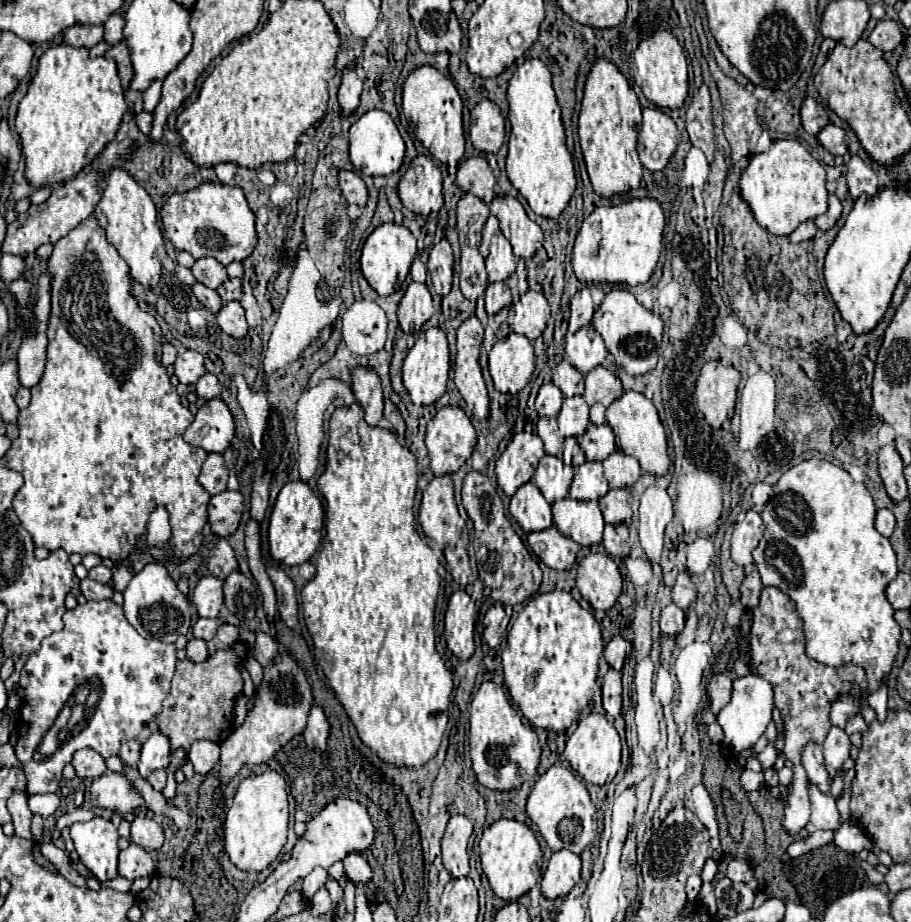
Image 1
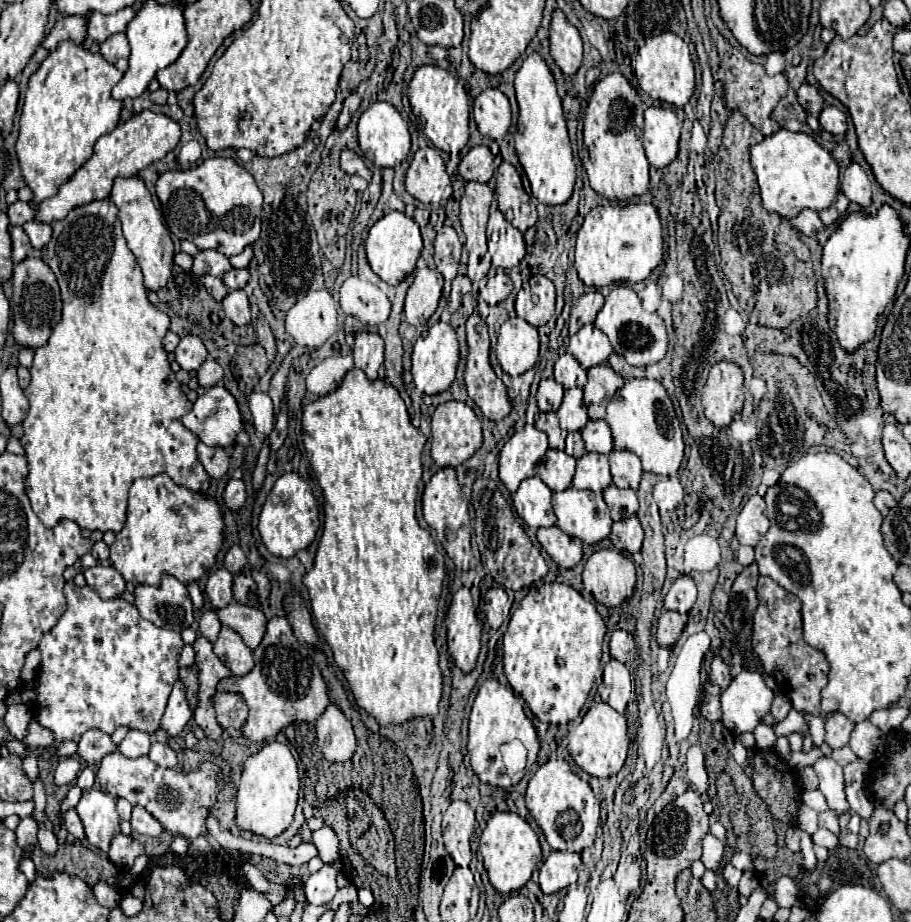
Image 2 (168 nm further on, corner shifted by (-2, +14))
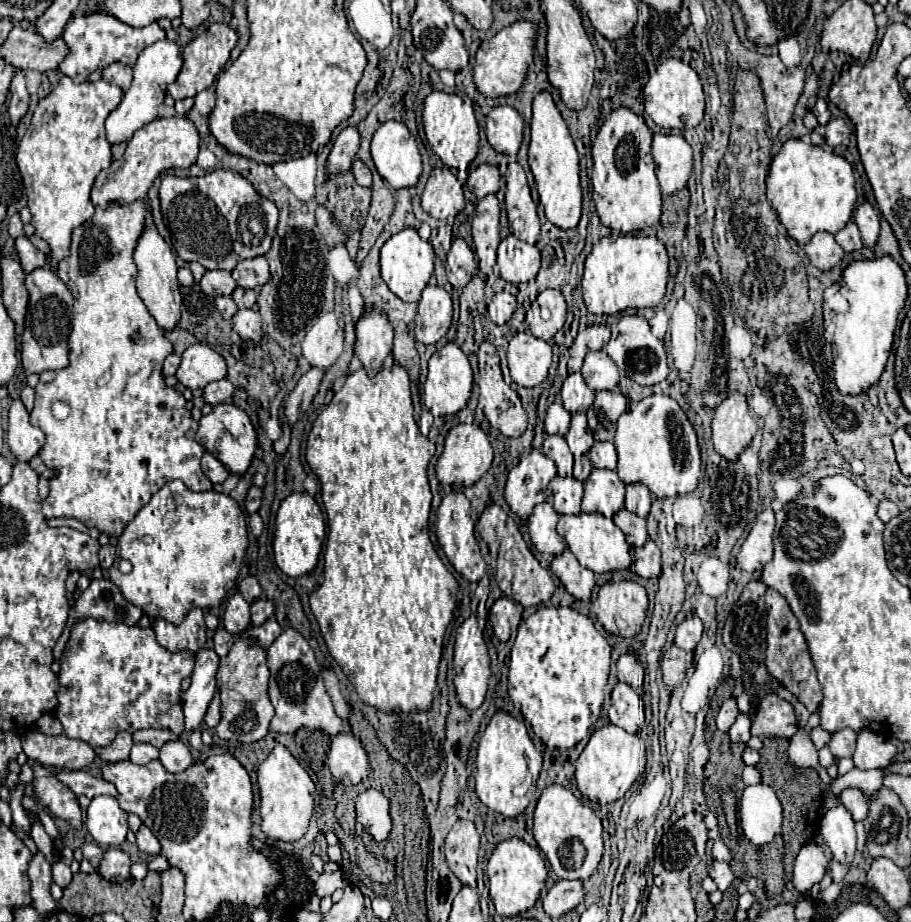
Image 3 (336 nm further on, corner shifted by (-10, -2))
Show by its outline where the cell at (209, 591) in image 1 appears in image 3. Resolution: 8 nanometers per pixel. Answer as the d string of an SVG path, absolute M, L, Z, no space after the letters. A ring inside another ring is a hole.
M234 594L224 610L224 628L232 636L236 636L248 630L248 626L250 626L250 604L240 594Z

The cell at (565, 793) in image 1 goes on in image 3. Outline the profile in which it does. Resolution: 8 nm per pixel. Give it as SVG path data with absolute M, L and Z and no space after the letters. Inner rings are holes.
M548 786L534 810L534 838L546 854L552 870L562 880L586 880L596 872L602 858L602 822L594 808L578 800L564 786Z

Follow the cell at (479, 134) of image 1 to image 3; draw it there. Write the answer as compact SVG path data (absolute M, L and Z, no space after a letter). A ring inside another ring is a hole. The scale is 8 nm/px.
M496 106L486 116L486 138L496 152L516 156L522 144L522 116L512 106Z

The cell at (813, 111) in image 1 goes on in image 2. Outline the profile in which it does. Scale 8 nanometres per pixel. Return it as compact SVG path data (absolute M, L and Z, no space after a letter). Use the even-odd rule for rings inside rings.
M802 84L796 94L798 94L800 106L802 106L808 114L812 114L814 118L818 118L820 110L822 110L822 104L824 104L820 92L818 92L814 86L810 86L810 84Z

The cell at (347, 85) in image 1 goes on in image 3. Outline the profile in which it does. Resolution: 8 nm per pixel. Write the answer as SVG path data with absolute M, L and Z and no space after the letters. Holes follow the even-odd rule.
M356 128L342 130L332 146L332 152L326 160L326 174L346 174L352 166L352 160L360 148L360 134Z

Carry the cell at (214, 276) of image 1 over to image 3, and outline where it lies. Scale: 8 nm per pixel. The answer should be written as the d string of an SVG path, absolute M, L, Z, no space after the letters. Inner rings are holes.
M212 270L206 272L200 280L202 290L208 296L230 296L236 288L236 282L232 280L232 274L226 270Z

